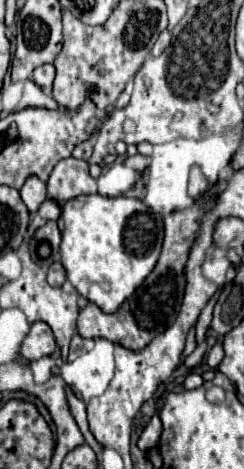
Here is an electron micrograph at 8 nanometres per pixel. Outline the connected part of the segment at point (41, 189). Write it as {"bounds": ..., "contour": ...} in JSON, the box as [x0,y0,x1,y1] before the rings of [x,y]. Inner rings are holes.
{"bounds":[20,177,48,215],"contour":[[[30,177],[30,179],[26,179],[24,187],[20,189],[20,195],[22,195],[22,201],[28,207],[30,215],[36,215],[36,211],[40,209],[40,205],[48,199],[48,195],[46,195],[46,183],[42,183],[36,177]]]}

